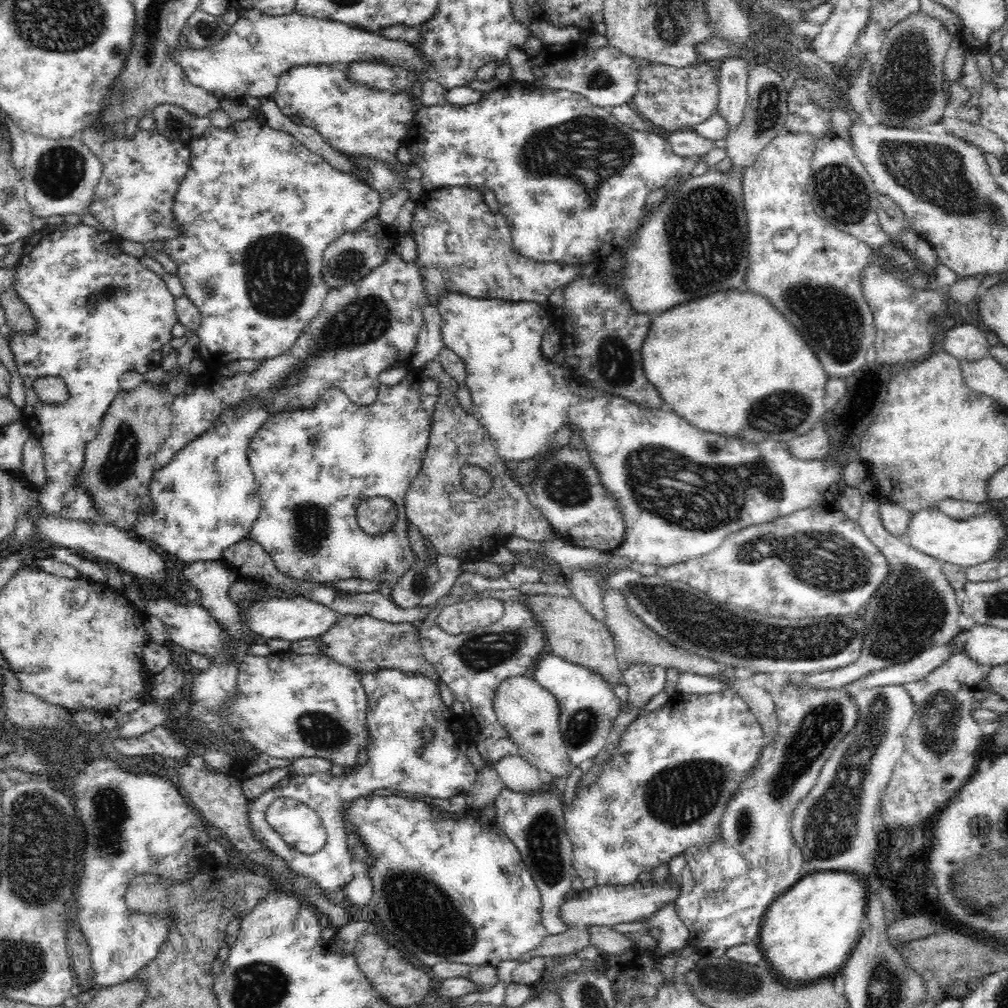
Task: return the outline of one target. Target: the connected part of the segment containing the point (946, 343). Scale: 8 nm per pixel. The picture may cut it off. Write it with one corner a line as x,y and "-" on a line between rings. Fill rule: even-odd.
958,322
944,334
941,350
960,360
980,360
989,355
987,332
981,326

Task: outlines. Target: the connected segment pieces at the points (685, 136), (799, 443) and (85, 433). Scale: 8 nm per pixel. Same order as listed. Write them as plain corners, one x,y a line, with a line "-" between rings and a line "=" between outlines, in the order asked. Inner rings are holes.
678,130
668,136
668,143
672,147
672,153
684,158
702,157
704,158
716,146
723,144
723,140
718,142
704,138
694,130
=
818,421
806,434
792,438
787,447
791,454
800,460
816,460
826,456
830,448
828,442
825,424
=
64,222
60,225
47,224
43,229
35,233
33,232
22,244
21,260
17,266
18,271
16,277
14,277
12,288
18,293
22,302
30,307
32,317
34,317
38,326
36,326
34,332
14,332
12,338
10,338
9,344
14,362
16,363
19,375
23,378
25,386
25,408
22,412
25,418
25,426
31,431
32,435
39,438
39,442
42,445
44,463
46,463
46,484
38,486
38,507
40,507
42,515
46,515
46,517
48,515
58,515
58,517
64,517
70,520
84,520
86,522
99,520
92,499
81,486
77,486
77,476
82,473
81,468
83,467
86,445
101,431
102,417
105,415
106,410
109,410
110,404
114,402
117,392
121,390
119,380
121,379
122,373
134,371
144,374
148,372
148,370
159,366
162,358
160,349
172,338
172,327
177,323
177,316
175,313
176,297
168,291
162,276
158,276
158,274
142,266
140,258
138,259
136,256
128,256
128,254
122,253
122,251
119,250
121,241
122,240
111,231
98,233
94,227
90,227
84,223
71,225
-
44,377
58,377
66,383
69,399
66,403
50,405
42,402
41,398
35,393
33,384
35,380

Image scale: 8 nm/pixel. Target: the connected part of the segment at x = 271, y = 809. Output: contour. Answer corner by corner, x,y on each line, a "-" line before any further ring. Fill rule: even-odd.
276,798
266,809
265,819
287,845
303,854
322,850
327,832
318,813
293,798

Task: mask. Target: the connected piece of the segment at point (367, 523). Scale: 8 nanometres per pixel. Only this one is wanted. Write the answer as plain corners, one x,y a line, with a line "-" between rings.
375,496
367,498
357,506
357,523
370,536
388,532
396,522
396,504
394,501

